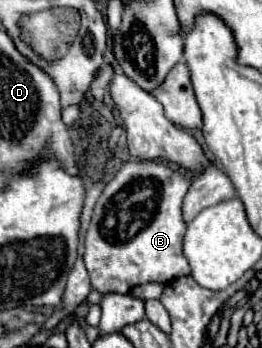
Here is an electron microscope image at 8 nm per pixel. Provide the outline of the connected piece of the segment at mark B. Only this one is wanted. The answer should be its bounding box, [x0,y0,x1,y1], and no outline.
[84,162,190,294]

